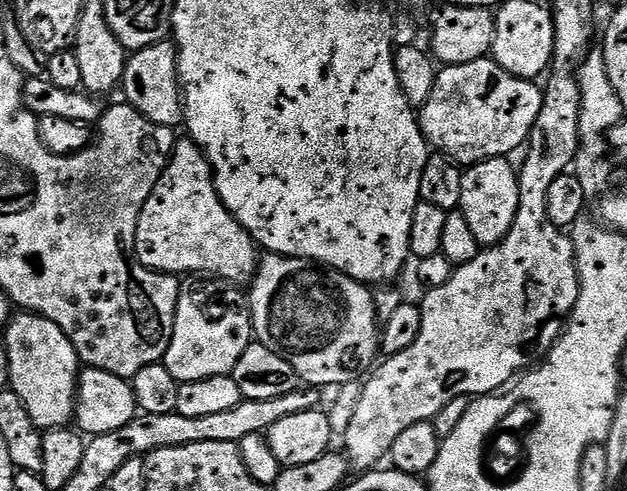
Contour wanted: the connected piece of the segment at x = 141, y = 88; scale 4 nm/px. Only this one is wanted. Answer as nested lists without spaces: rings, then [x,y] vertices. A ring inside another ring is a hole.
[[[175,41],[155,42],[141,50],[131,51],[124,69],[123,90],[123,101],[133,106],[146,120],[159,126],[183,127],[184,96],[180,85],[178,47]]]

